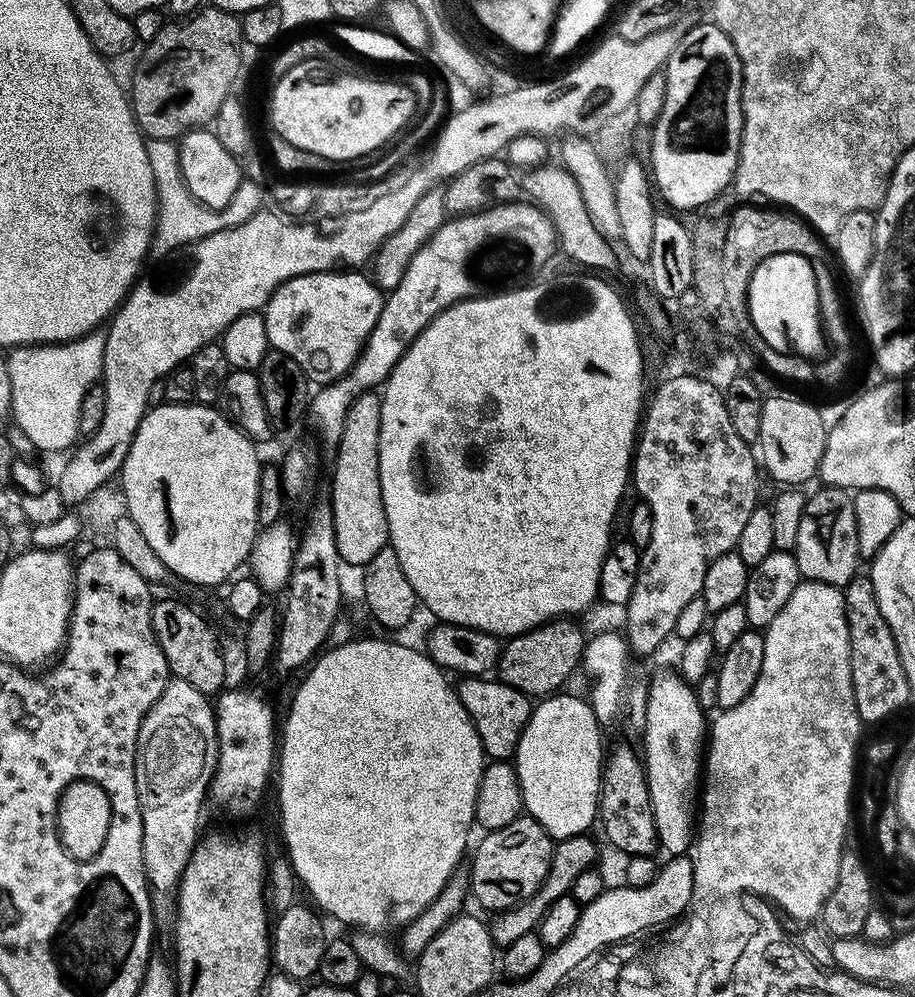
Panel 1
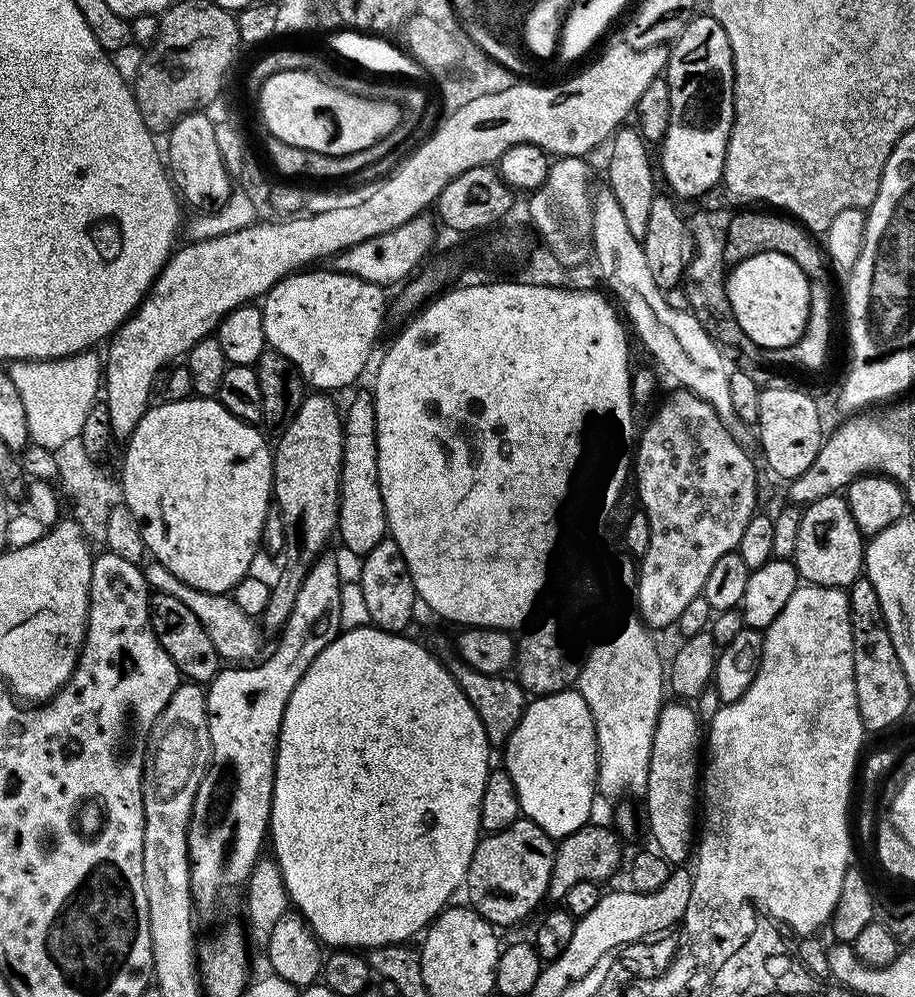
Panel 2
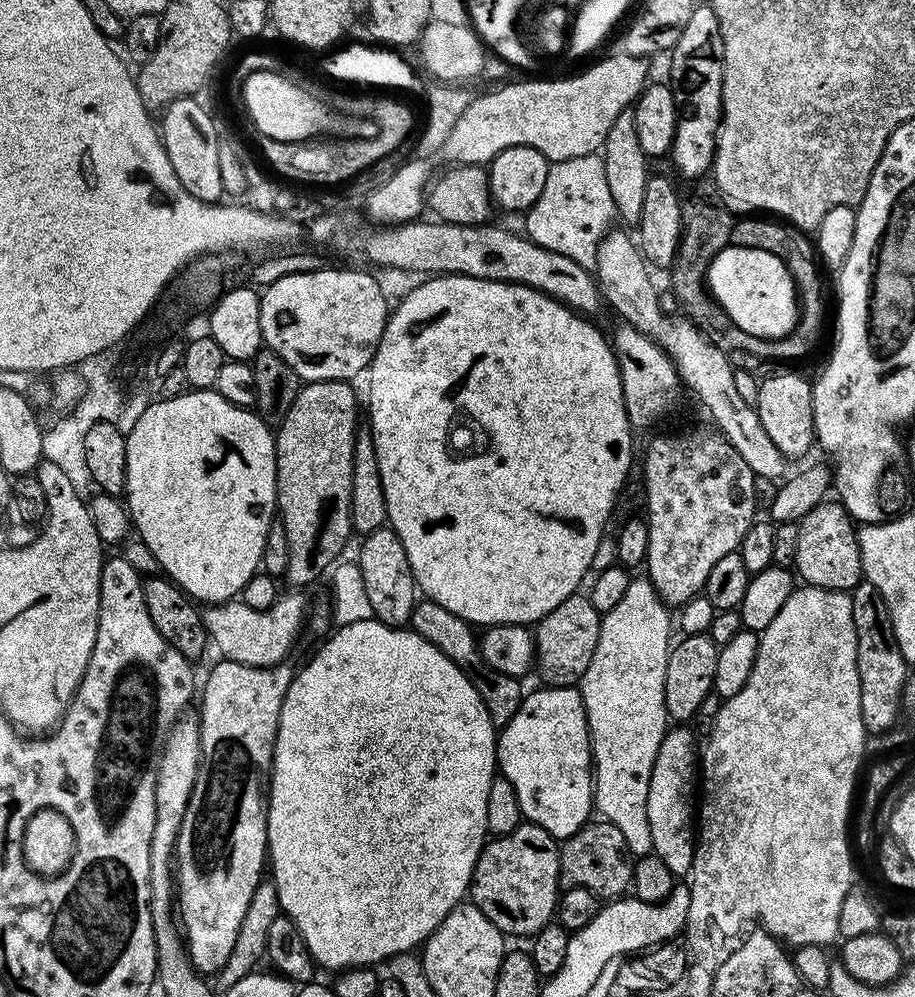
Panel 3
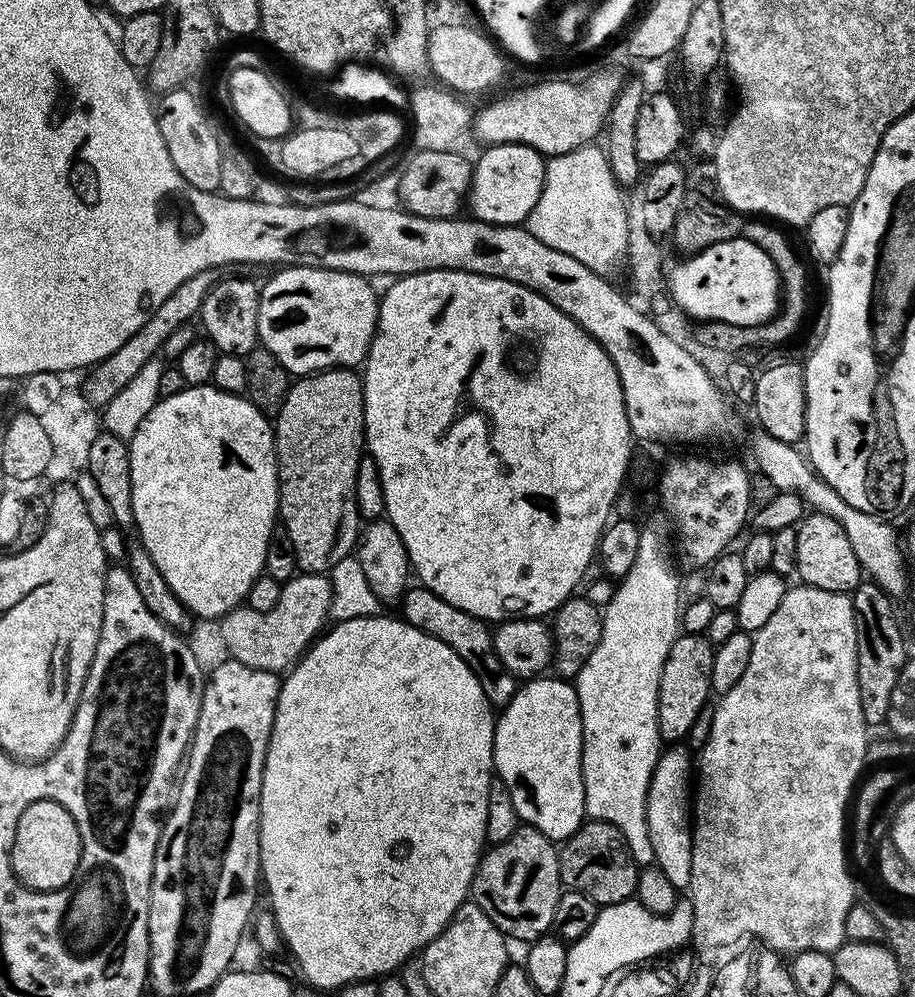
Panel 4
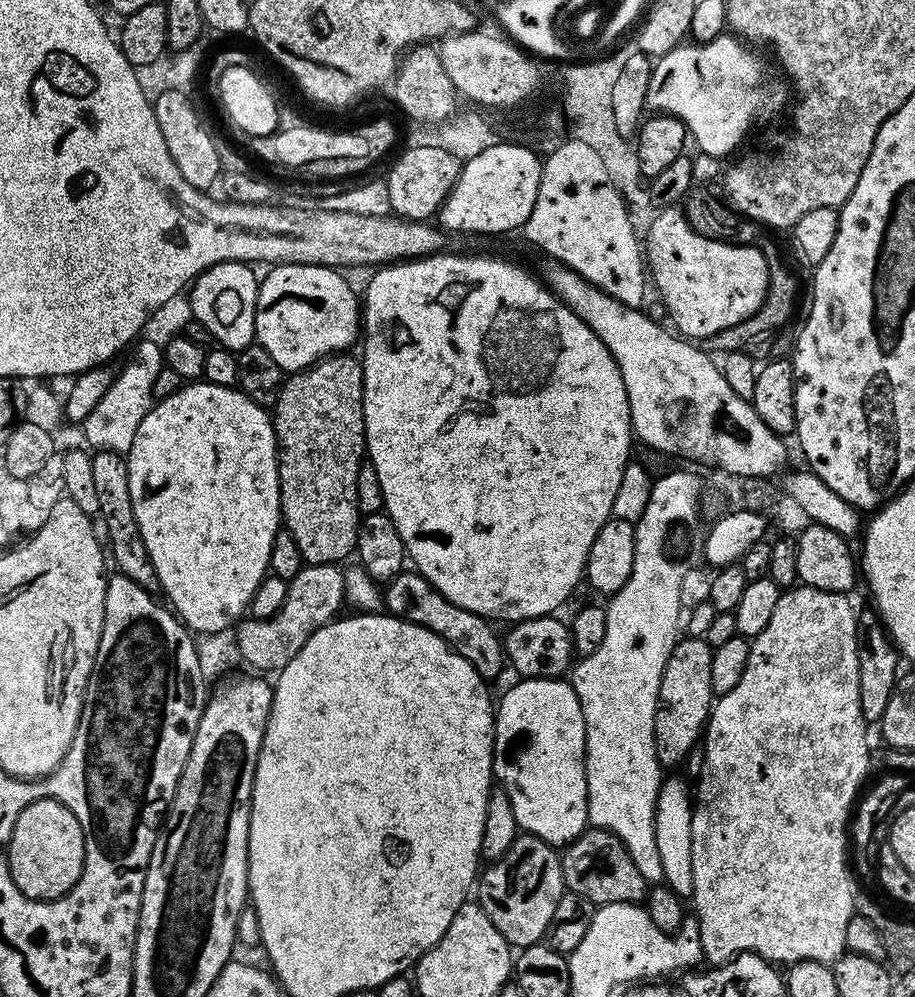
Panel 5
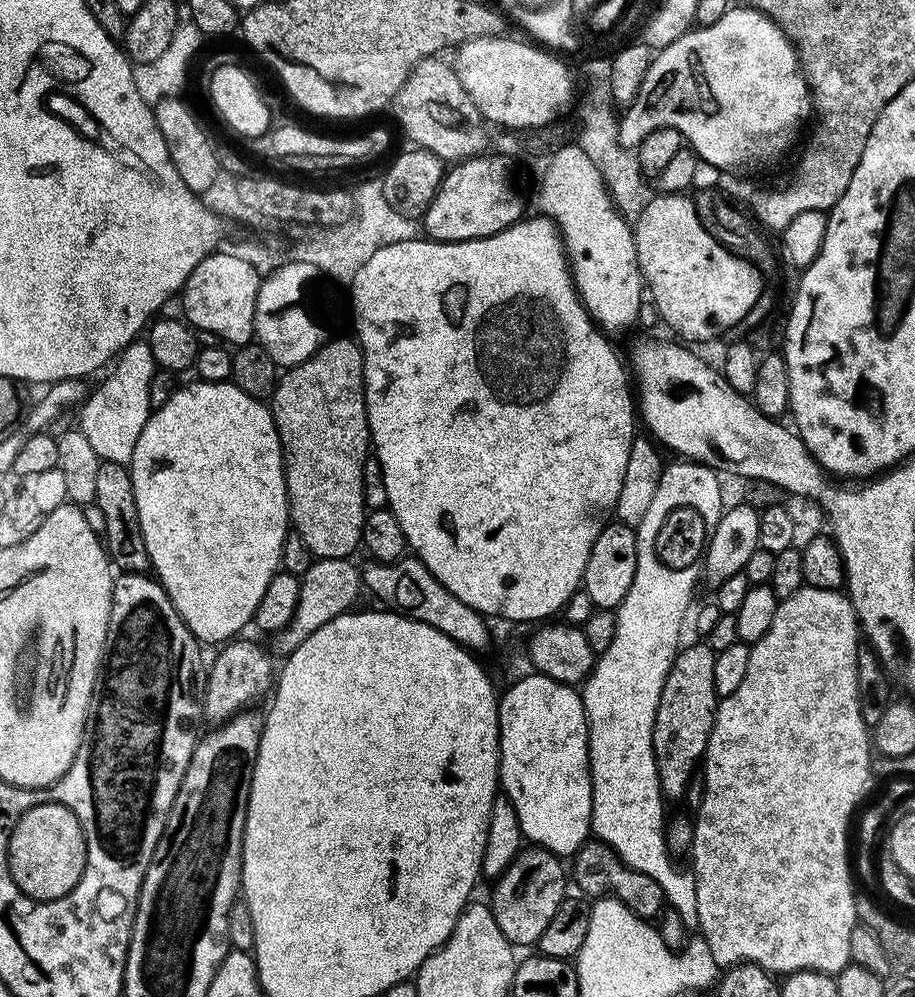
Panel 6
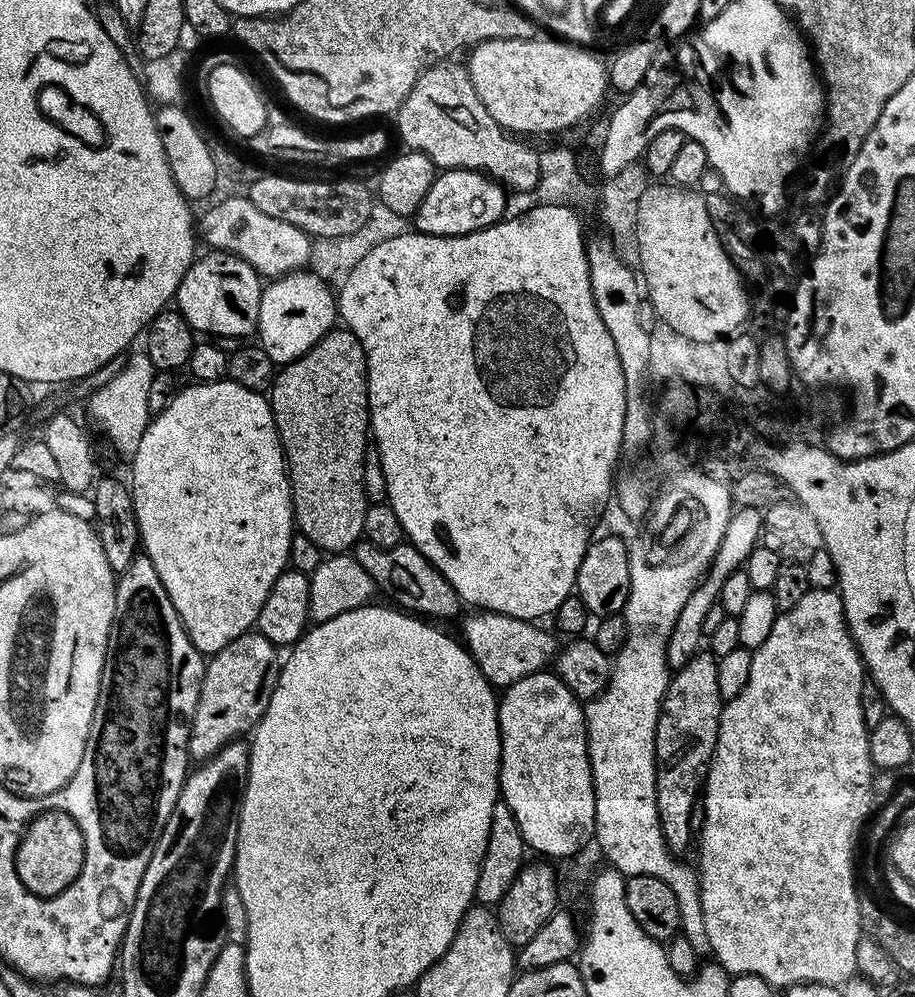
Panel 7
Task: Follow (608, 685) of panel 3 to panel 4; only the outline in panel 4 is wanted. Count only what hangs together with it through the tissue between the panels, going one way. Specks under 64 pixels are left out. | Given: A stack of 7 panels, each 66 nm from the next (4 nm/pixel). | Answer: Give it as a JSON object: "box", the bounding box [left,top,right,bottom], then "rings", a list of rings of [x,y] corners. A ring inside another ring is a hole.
{"box":[574,552,680,866],"rings":[[[644,552],[644,556],[635,555],[630,570],[621,577],[612,593],[611,601],[603,609],[598,643],[574,676],[580,721],[584,731],[584,749],[580,755],[584,779],[584,811],[593,821],[612,824],[617,828],[628,843],[632,859],[640,866],[651,865],[656,858],[650,846],[646,816],[652,771],[656,769],[656,761],[662,755],[660,727],[656,717],[660,693],[656,656],[660,656],[662,650],[670,650],[680,630],[678,580],[673,573],[673,563],[664,564],[666,560],[665,557],[656,558],[656,554],[652,552]],[[640,640],[656,640],[656,644],[640,644]]]}

